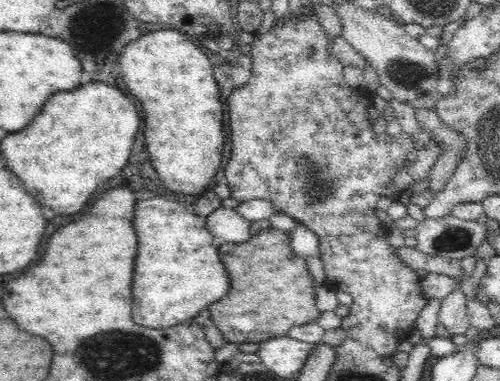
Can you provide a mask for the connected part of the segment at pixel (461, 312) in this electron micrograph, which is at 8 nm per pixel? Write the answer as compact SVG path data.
M453 279L459 283L459 287L442 299L442 306L438 313L439 323L442 323L451 337L464 335L470 327L468 322L468 302L466 302L466 296L462 292L462 280Z

